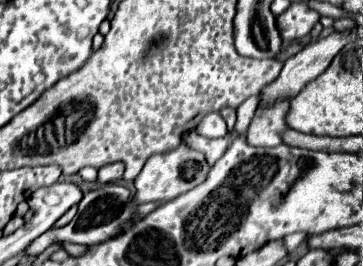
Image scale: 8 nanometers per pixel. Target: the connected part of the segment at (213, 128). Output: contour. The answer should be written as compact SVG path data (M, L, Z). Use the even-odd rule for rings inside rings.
M210 112L208 116L204 116L204 120L196 126L196 132L204 138L222 138L228 134L226 122L218 112Z

